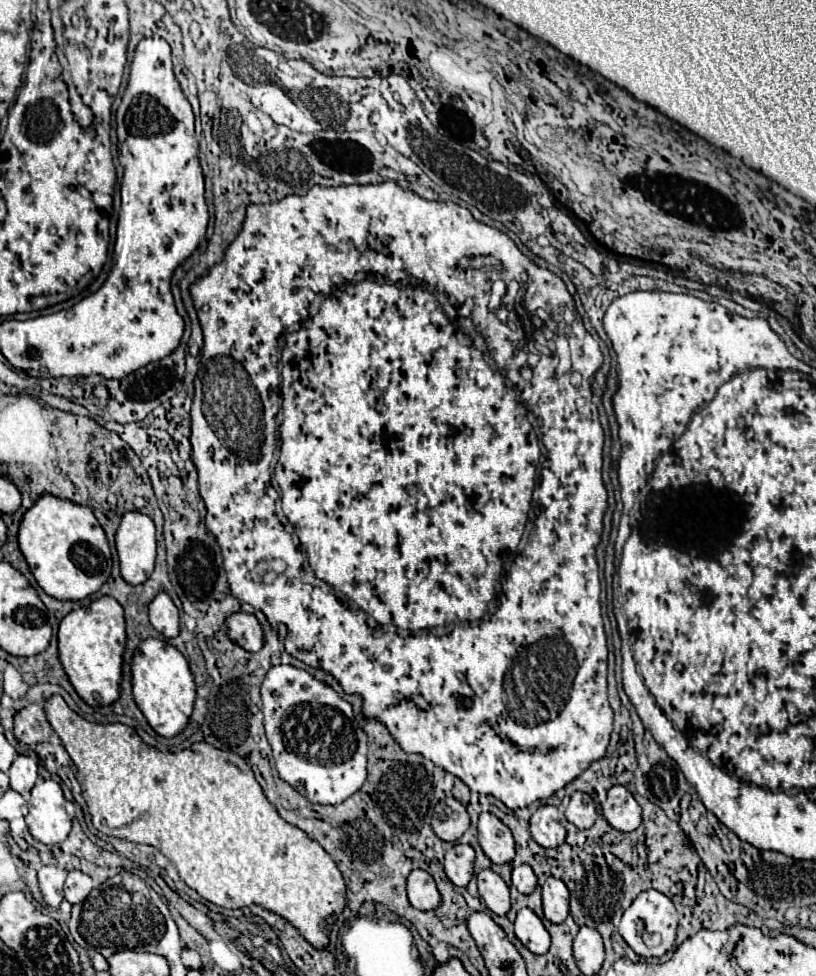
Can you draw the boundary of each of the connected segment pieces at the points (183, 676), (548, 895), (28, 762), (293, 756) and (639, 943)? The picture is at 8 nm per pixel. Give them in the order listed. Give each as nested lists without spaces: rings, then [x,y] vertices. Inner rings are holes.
[[[146,639],[146,643],[140,643],[138,651],[134,651],[130,669],[134,701],[148,719],[150,727],[162,737],[174,737],[176,733],[180,733],[192,715],[192,705],[196,697],[194,677],[184,655],[162,639]]]
[[[548,877],[548,881],[542,885],[542,903],[544,903],[544,917],[548,921],[564,923],[564,919],[570,913],[566,885],[556,877]]]
[[[18,755],[8,771],[10,775],[10,787],[18,791],[22,797],[30,797],[30,789],[34,787],[38,779],[38,765],[32,757],[28,755]]]
[[[276,665],[272,667],[264,681],[262,681],[262,713],[264,713],[264,727],[266,727],[266,739],[272,747],[272,757],[274,757],[274,763],[276,763],[276,769],[278,769],[278,775],[280,779],[284,779],[286,783],[290,783],[296,791],[300,791],[304,797],[308,797],[308,801],[312,803],[320,803],[320,805],[338,805],[342,801],[346,801],[350,795],[354,795],[366,781],[366,733],[358,727],[358,723],[354,721],[354,715],[352,715],[352,707],[348,701],[340,699],[336,695],[334,689],[326,687],[324,683],[316,681],[308,671],[304,669],[296,669],[292,665]]]
[[[650,889],[648,893],[638,895],[632,901],[632,905],[624,911],[618,931],[622,939],[634,949],[636,955],[650,959],[650,957],[662,957],[674,945],[676,927],[678,927],[678,911],[672,905],[672,901],[660,891]]]

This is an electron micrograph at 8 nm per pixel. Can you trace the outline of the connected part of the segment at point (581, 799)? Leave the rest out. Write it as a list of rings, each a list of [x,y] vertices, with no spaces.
[[[576,791],[572,797],[570,797],[570,803],[566,807],[566,819],[570,823],[574,823],[578,829],[588,829],[594,825],[598,813],[596,813],[596,805],[594,801],[590,799],[590,795],[582,793],[582,791]]]

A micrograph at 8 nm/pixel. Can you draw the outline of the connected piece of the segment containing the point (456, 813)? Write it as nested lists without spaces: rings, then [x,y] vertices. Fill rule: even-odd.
[[[448,797],[442,799],[432,813],[432,829],[444,841],[460,839],[470,827],[470,815],[462,803]]]

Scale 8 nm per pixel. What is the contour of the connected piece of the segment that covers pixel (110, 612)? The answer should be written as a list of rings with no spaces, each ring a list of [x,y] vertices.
[[[100,597],[88,607],[70,611],[58,627],[58,659],[76,689],[76,693],[92,707],[110,705],[120,695],[122,653],[126,647],[124,611],[116,599]]]

